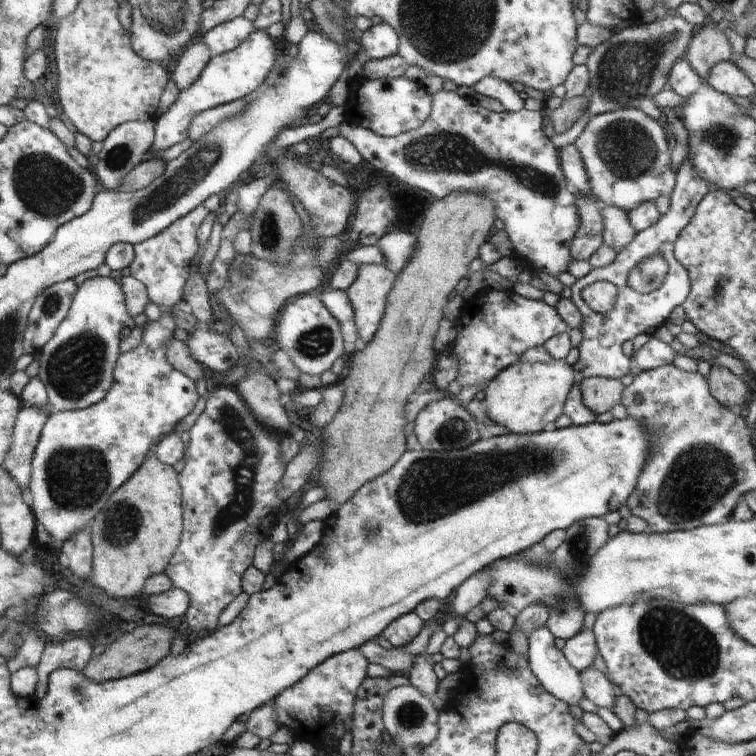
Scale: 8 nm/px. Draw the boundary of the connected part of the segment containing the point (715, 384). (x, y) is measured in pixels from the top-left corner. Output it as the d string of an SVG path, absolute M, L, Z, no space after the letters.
M713 363L712 370L707 377L707 384L710 386L711 396L725 407L736 406L746 396L746 386L736 377L730 369L723 365Z

